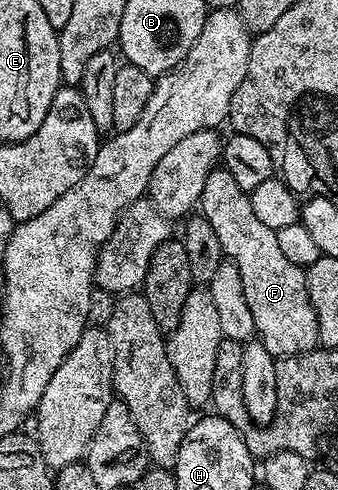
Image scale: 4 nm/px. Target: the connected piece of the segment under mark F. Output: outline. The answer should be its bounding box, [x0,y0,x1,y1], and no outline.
[198,166,320,358]

